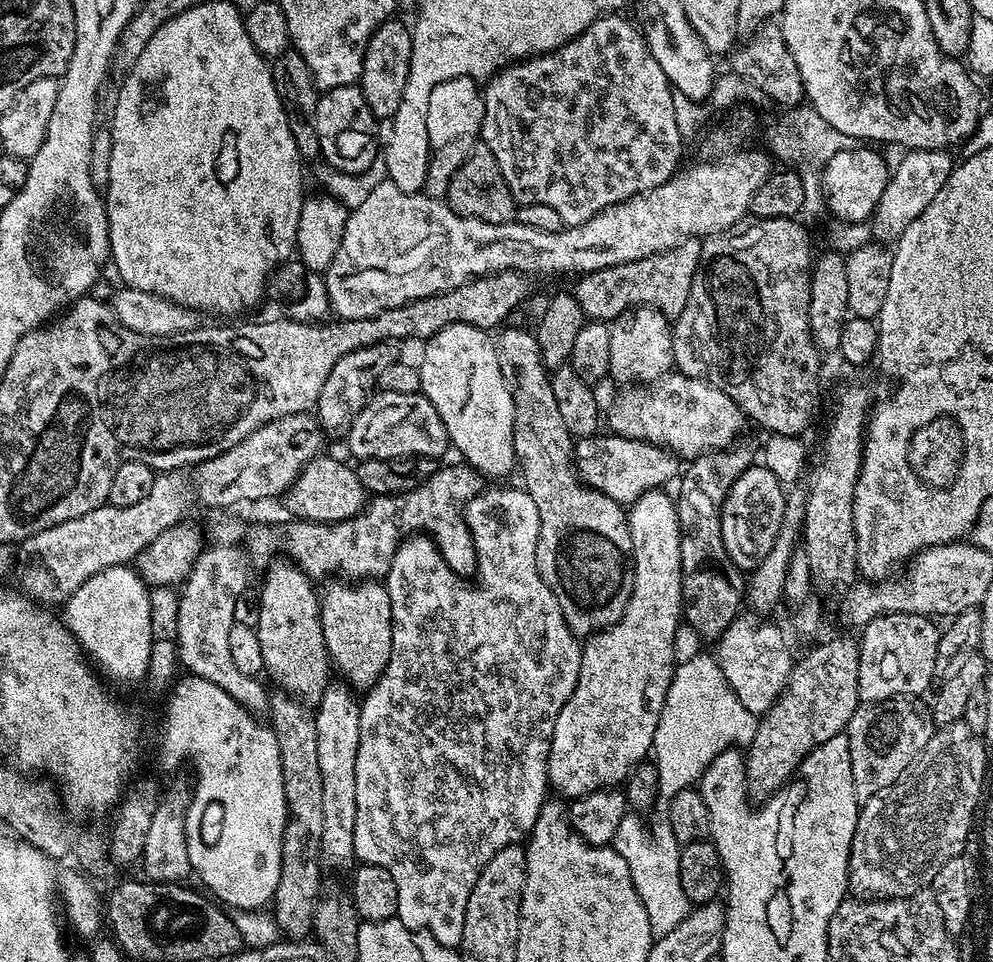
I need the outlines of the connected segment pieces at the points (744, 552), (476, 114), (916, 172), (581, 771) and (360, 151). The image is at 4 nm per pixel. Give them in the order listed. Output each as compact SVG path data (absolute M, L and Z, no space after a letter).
M763 466L747 468L736 479L734 486L730 486L726 502L720 507L722 542L726 546L726 554L730 554L737 568L756 568L762 558L770 554L770 546L774 546L774 538L778 538L778 530L782 526L785 499L786 492L780 480Z
M450 76L446 82L434 86L426 106L426 134L428 135L428 169L422 189L425 196L447 197L448 187L462 162L472 153L478 142L484 121L484 97L477 81L469 76Z
M913 148L903 153L904 157L901 158L897 168L895 165L886 190L882 190L882 198L878 202L874 219L870 224L877 241L895 242L899 240L906 226L910 226L910 222L914 222L914 218L918 218L918 214L922 214L926 206L930 206L930 202L934 202L938 190L946 186L946 178L950 178L952 173L954 167L952 154L948 150L929 150L927 148Z
M657 490L642 494L642 498L638 498L627 509L636 577L632 583L630 602L620 621L603 632L593 632L583 641L578 686L574 686L574 694L570 694L566 706L562 706L554 722L548 755L548 783L553 793L561 792L556 793L561 797L575 798L599 788L623 785L633 768L652 751L658 718L664 709L664 699L676 672L678 655L676 656L676 648L672 643L676 640L676 631L680 624L682 628L684 610L680 527L673 497L666 493L667 491Z
M347 84L346 86L327 89L317 99L314 119L316 121L316 133L318 134L320 156L323 163L336 167L339 171L344 171L346 174L356 175L359 172L366 171L367 167L374 162L378 155L378 144L376 148L376 127L378 127L378 121L375 114L370 110L370 106L366 106L366 98L359 86Z

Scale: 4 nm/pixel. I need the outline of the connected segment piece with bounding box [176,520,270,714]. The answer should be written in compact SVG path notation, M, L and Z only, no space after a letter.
M216 520L212 524L212 544L205 543L194 562L192 572L184 581L180 592L180 605L176 608L176 644L180 647L179 663L185 673L214 682L226 690L234 702L253 714L268 711L269 689L264 689L257 677L242 674L230 658L230 630L236 623L234 598L250 587L246 552L236 543L243 541L246 528L236 520Z

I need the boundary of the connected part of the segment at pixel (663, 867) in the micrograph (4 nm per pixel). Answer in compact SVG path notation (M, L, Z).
M640 814L624 816L610 846L619 856L626 858L626 866L630 866L630 878L634 882L634 890L638 890L642 906L646 906L653 937L665 936L690 911L686 893L682 890L682 878L678 878L678 858L682 845L676 841L666 822L647 828L644 820L645 817Z

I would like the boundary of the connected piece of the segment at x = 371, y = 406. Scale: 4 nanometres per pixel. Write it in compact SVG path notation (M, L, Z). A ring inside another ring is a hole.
M377 391L354 418L352 428L346 437L346 443L348 443L349 450L356 455L357 461L386 460L392 462L395 461L395 456L440 456L450 448L446 426L438 410L434 410L432 403L420 392L402 394Z

